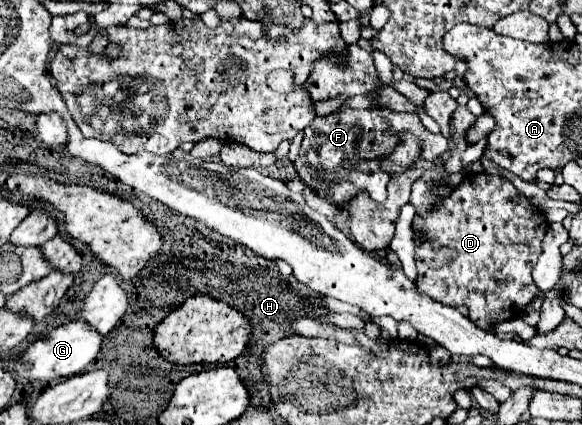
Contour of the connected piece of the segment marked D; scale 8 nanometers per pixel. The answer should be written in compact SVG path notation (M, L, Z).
M470 173L462 179L462 183L452 191L452 197L434 209L430 215L416 217L414 225L420 225L424 233L428 233L428 241L416 247L416 269L418 281L416 287L420 293L428 293L432 299L444 305L466 305L468 317L474 325L488 329L488 325L510 319L534 299L540 297L538 287L532 281L532 269L536 259L540 257L542 237L546 233L548 223L540 213L508 179L488 173Z

